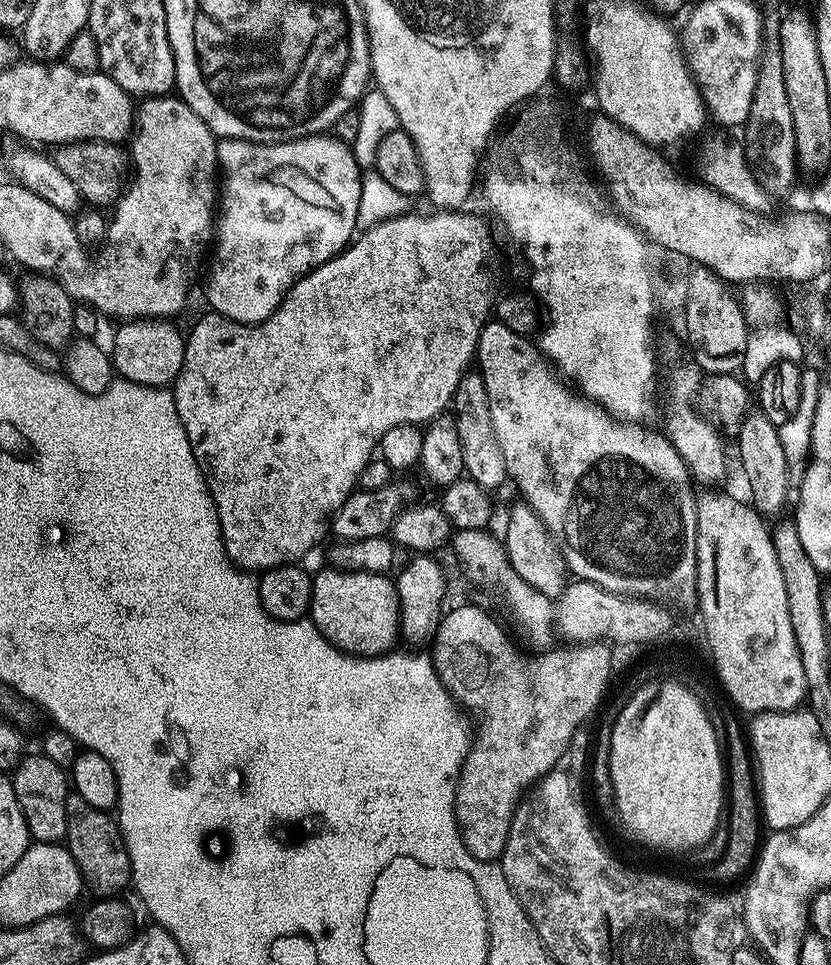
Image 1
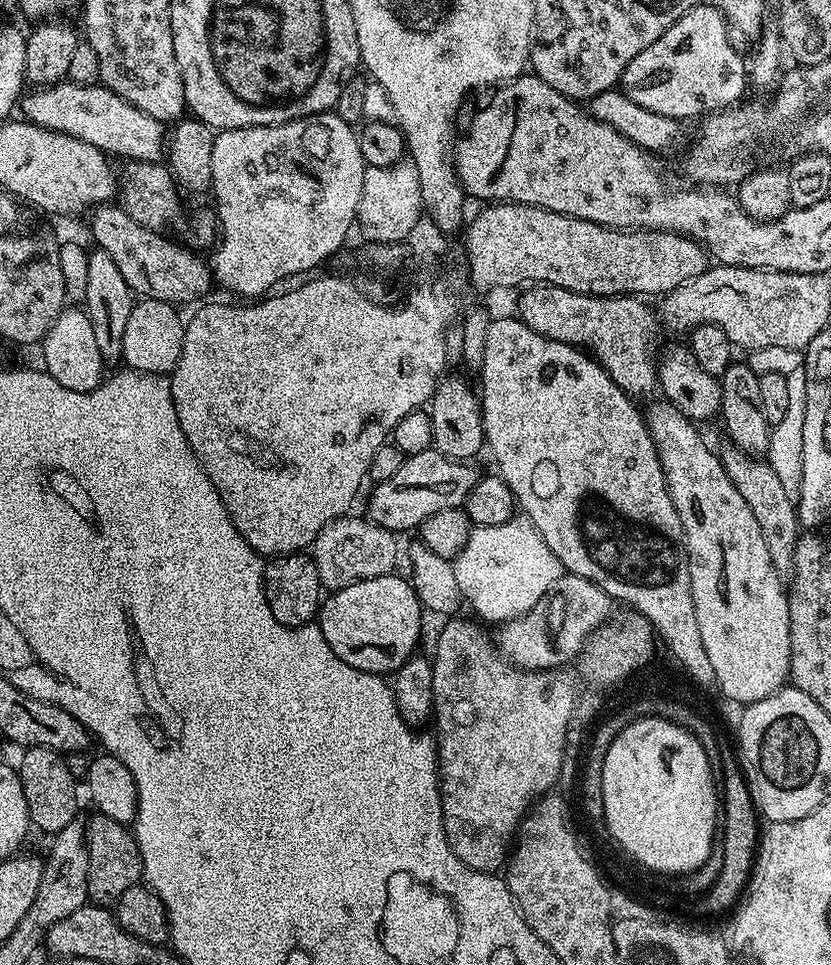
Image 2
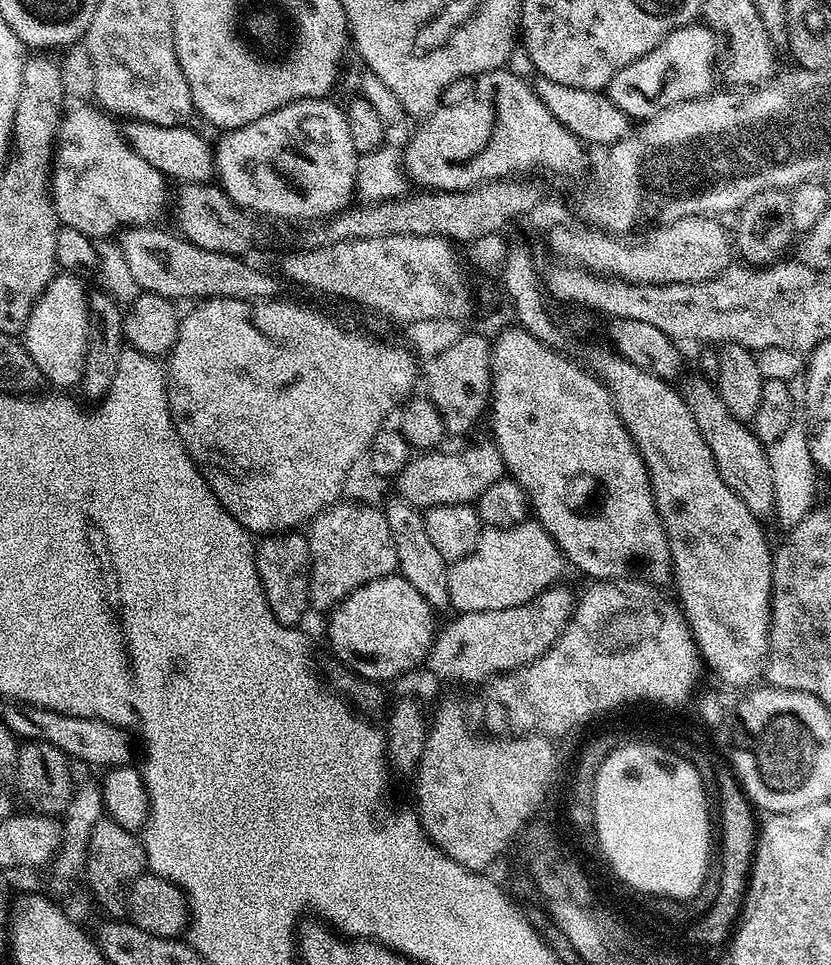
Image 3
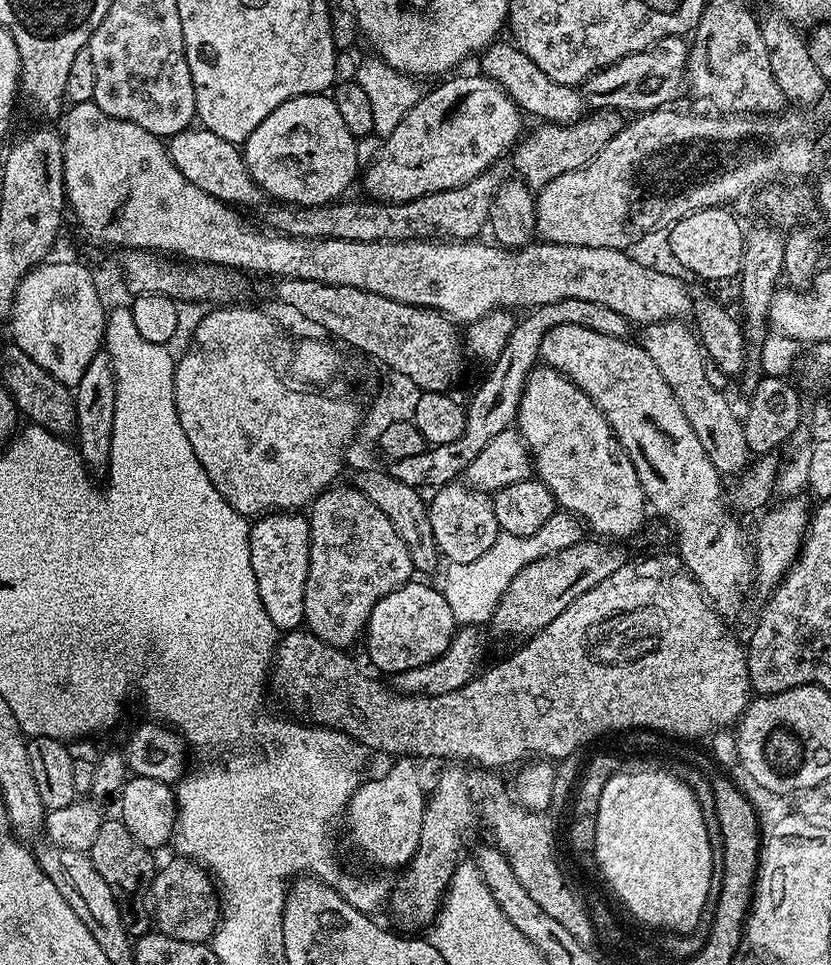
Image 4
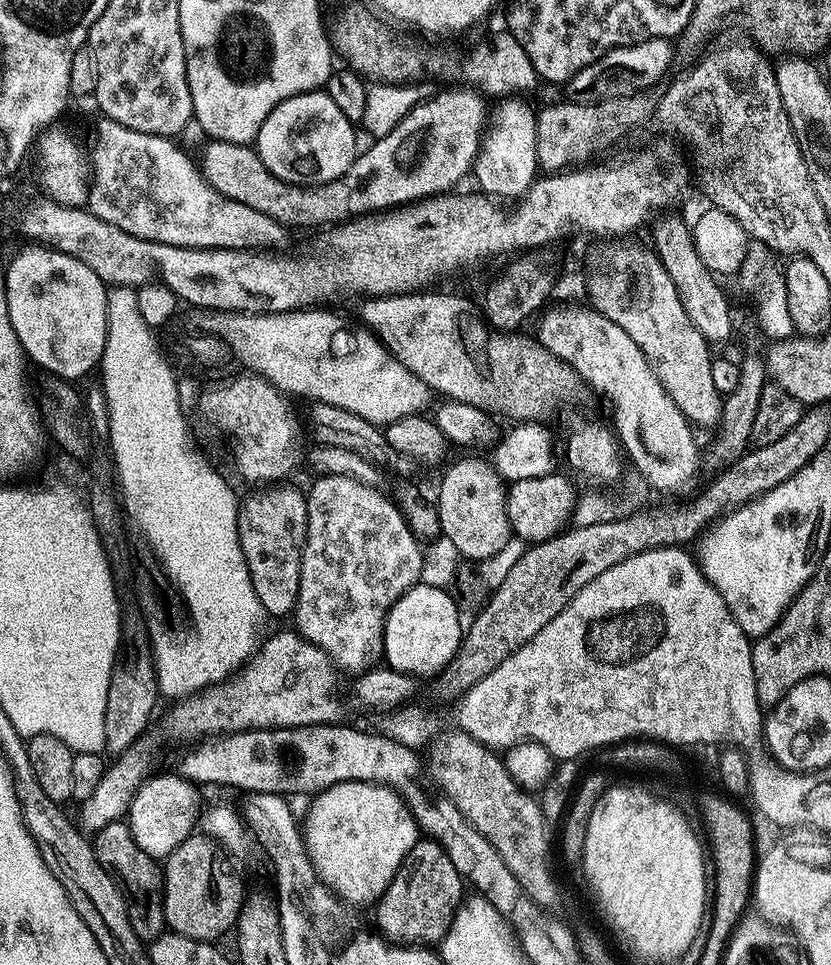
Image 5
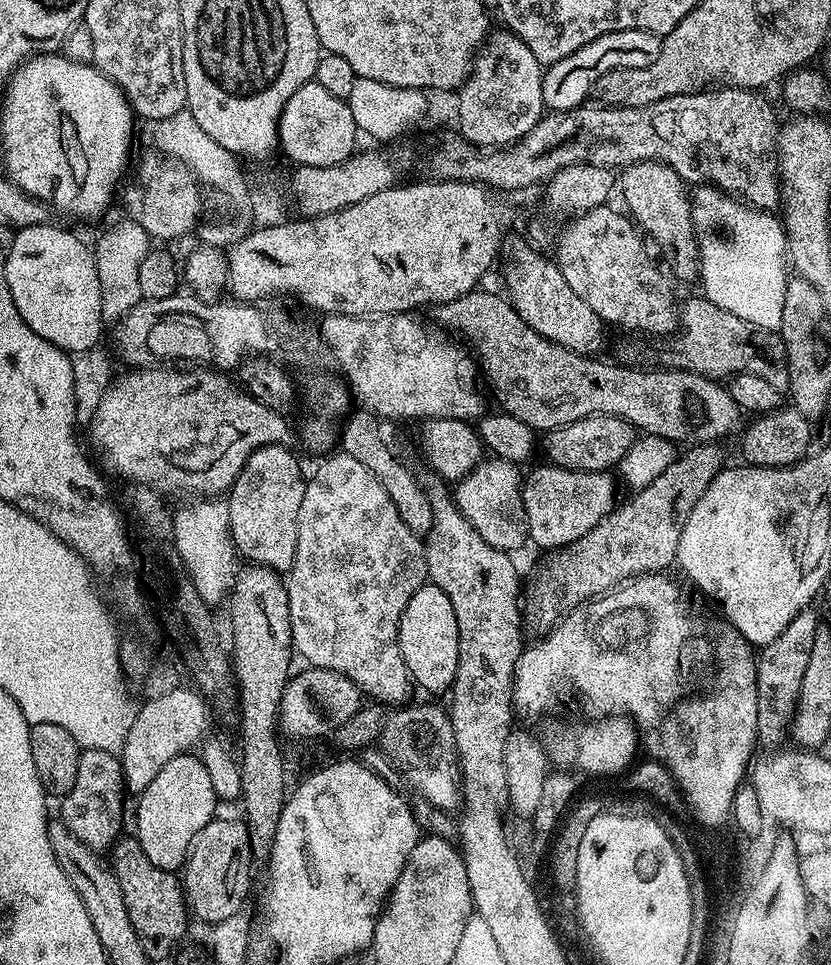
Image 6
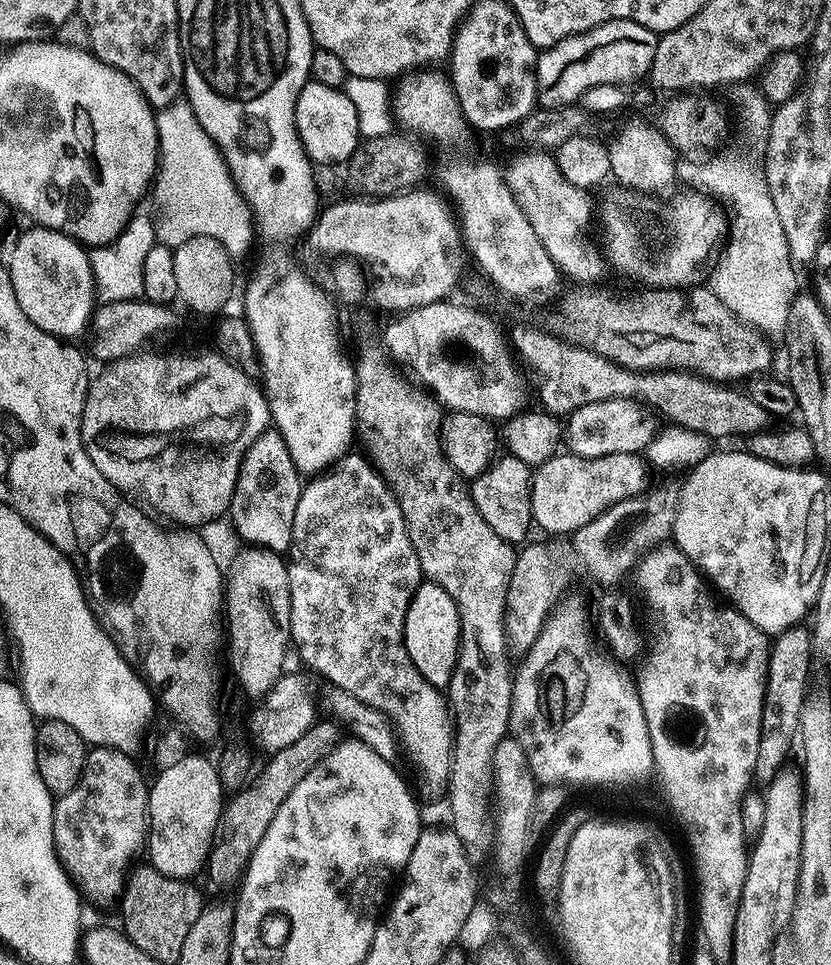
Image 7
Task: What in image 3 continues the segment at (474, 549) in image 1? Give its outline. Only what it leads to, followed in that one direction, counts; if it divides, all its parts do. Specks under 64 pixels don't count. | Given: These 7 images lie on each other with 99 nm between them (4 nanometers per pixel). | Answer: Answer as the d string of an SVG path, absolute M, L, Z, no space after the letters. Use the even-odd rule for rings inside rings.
M529 518L508 528L487 527L481 531L475 550L449 565L449 605L457 613L522 605L557 583L564 568L563 552L538 520Z

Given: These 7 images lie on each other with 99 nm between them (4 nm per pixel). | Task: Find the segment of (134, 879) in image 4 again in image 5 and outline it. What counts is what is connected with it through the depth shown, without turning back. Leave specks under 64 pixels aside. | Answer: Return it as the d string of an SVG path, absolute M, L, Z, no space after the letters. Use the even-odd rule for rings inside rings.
M115 820L102 826L102 830L95 833L94 847L96 857L104 863L105 868L114 873L117 881L126 889L128 917L131 918L134 930L140 939L145 942L158 939L166 928L162 899L164 873L161 865L154 857L146 854L136 845L132 832L124 820Z

